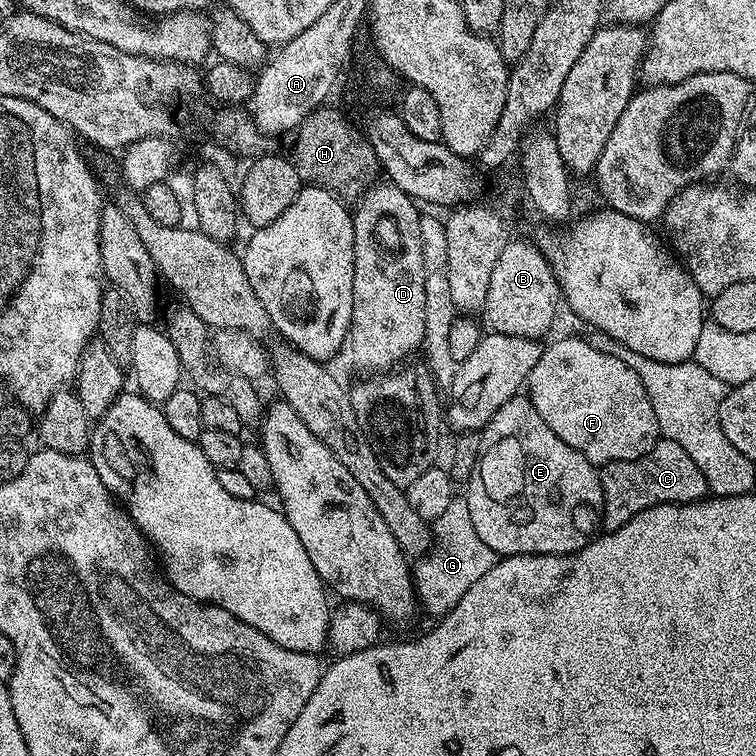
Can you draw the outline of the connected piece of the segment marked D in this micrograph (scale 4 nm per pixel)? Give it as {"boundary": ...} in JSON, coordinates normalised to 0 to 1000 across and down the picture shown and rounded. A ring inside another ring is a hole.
{"boundary":[[[499,241],[483,251],[481,258],[470,266],[466,280],[468,299],[468,405],[466,406],[466,434],[460,439],[458,466],[466,470],[466,481],[476,495],[501,495],[533,483],[544,466],[557,464],[560,438],[563,435],[563,357],[558,341],[558,315],[556,313],[557,276],[552,266],[538,259],[517,241]],[[507,286],[524,290],[524,307],[534,321],[529,339],[517,344],[503,335],[497,319],[497,300]]]}

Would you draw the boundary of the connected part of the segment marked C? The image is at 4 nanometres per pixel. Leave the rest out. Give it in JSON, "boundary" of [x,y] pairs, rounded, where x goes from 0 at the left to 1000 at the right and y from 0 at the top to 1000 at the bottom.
{"boundary":[[[880,579],[869,582],[858,598],[849,601],[849,606],[807,611],[792,620],[792,627],[799,655],[799,704],[828,696],[839,680],[849,680],[849,675],[856,672],[877,667],[918,667],[938,655],[934,632],[923,622],[922,612],[897,585]]]}

